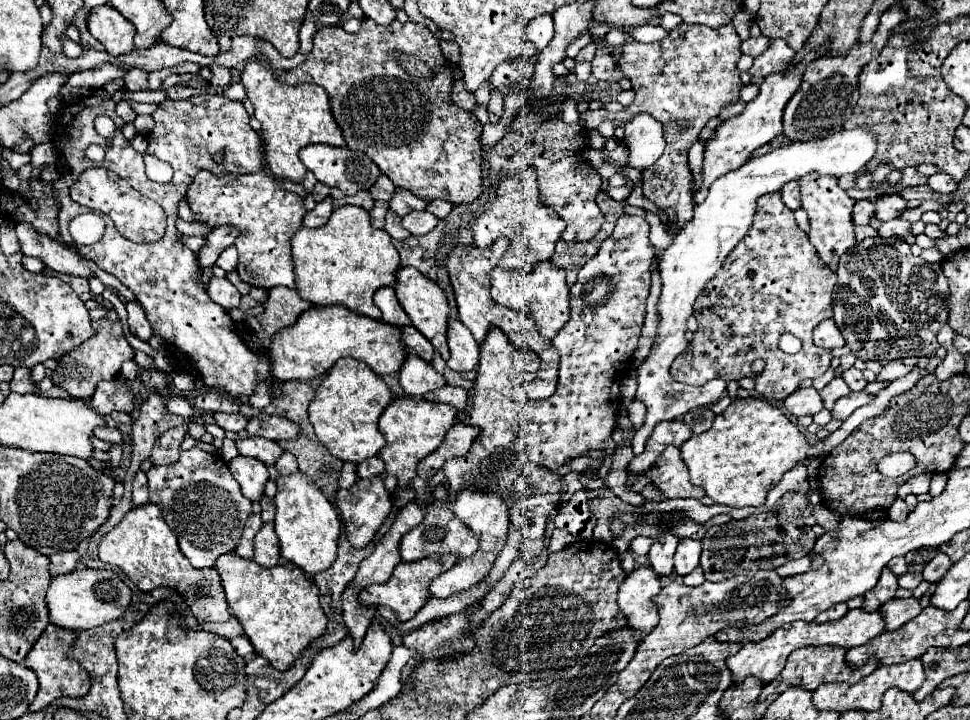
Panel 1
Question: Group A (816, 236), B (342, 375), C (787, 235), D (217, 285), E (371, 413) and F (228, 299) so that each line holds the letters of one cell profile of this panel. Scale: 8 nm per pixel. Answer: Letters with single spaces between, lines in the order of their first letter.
A
B E
C
D F

